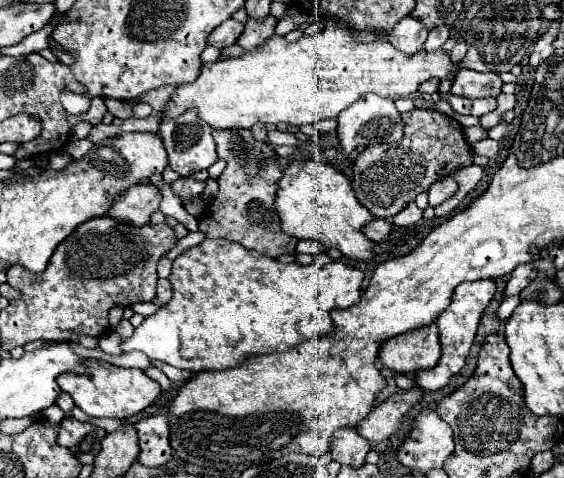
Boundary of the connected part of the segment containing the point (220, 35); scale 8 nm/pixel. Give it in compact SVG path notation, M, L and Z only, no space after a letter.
M228 18L226 22L222 22L220 26L216 26L216 28L210 32L208 44L222 50L222 48L234 44L234 42L238 40L238 36L242 34L242 30L244 30L244 24L242 24L242 22L236 22L234 18Z

